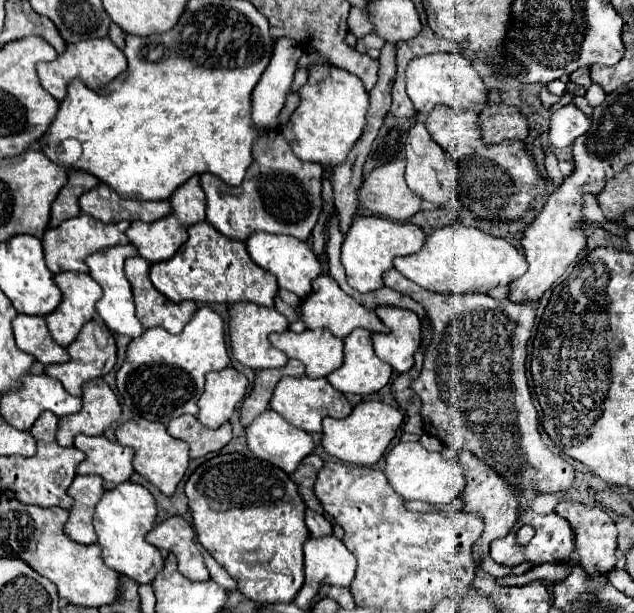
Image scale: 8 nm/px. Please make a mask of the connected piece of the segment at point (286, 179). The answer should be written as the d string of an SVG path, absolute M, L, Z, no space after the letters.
M265 130L253 142L253 162L241 186L227 186L215 174L201 176L201 188L207 194L207 222L221 234L245 242L253 232L287 234L307 240L323 212L321 166L317 162L299 160L287 144L281 130Z

